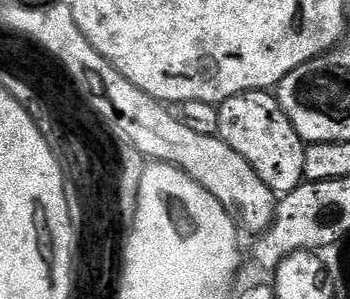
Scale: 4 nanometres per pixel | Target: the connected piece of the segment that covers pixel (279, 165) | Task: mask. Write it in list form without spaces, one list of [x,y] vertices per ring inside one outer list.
[[[249,90],[231,98],[221,99],[218,106],[220,128],[218,137],[223,138],[228,148],[236,148],[252,168],[256,168],[256,176],[281,196],[292,192],[304,181],[304,152],[307,143],[292,128],[292,120],[284,112],[284,108],[273,93],[265,90]]]

